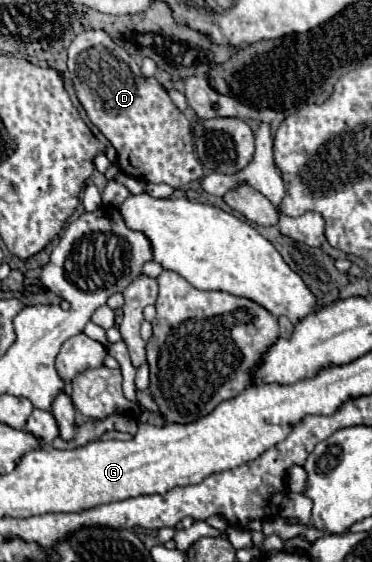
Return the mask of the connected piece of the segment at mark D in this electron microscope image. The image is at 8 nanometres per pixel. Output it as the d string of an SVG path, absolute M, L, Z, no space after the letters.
M103 30L81 32L69 46L69 76L91 122L117 150L119 170L141 182L165 182L181 188L203 176L195 158L191 124L155 78L145 78L137 62L117 48Z

